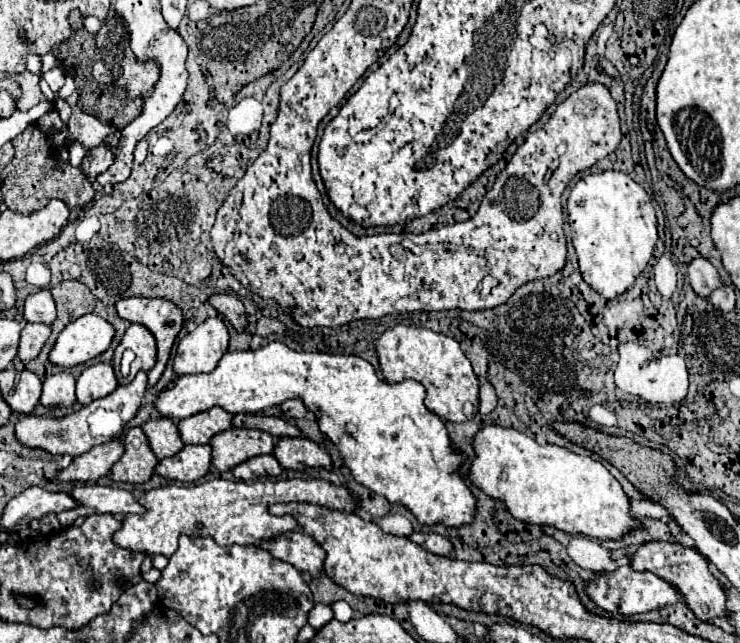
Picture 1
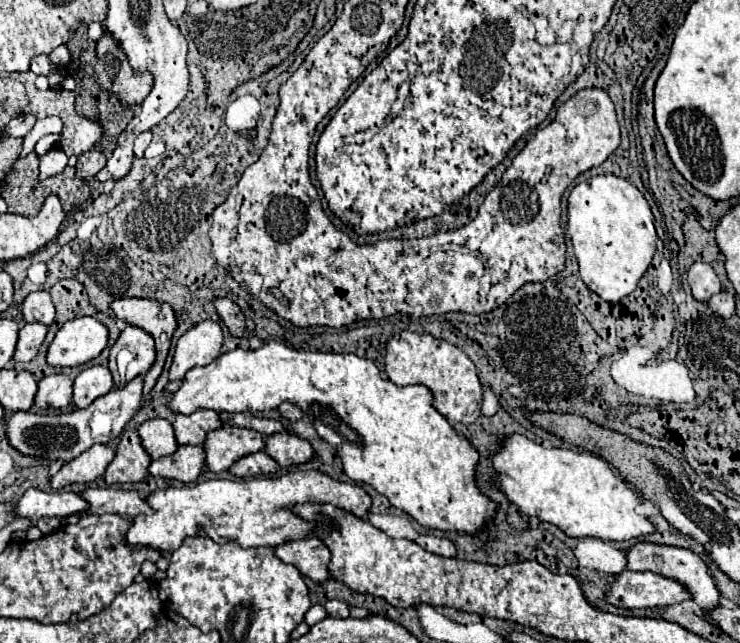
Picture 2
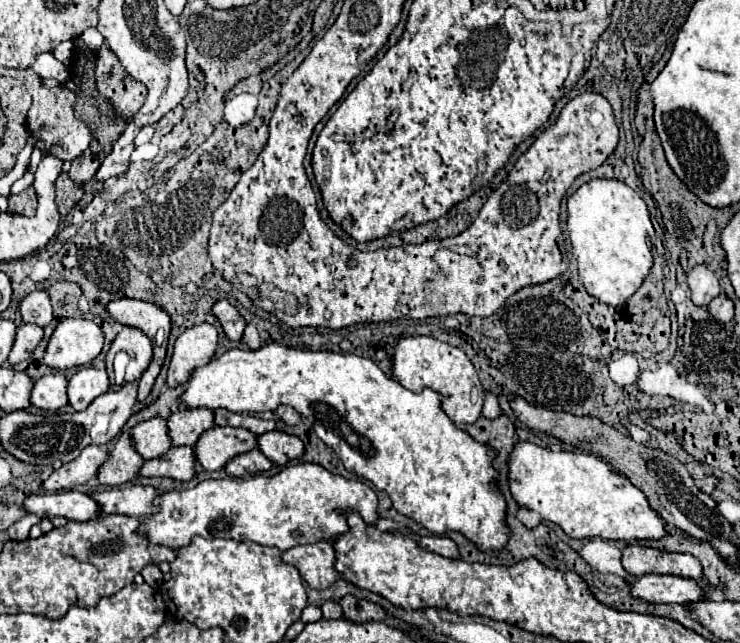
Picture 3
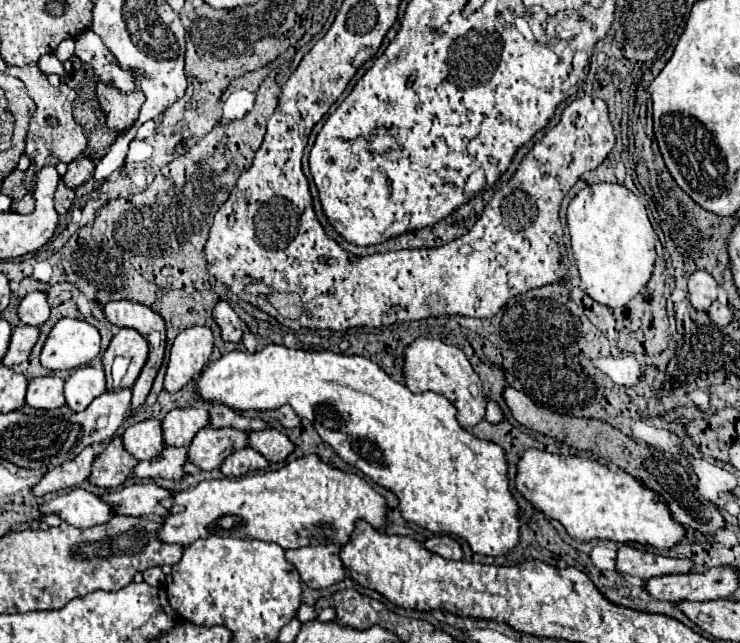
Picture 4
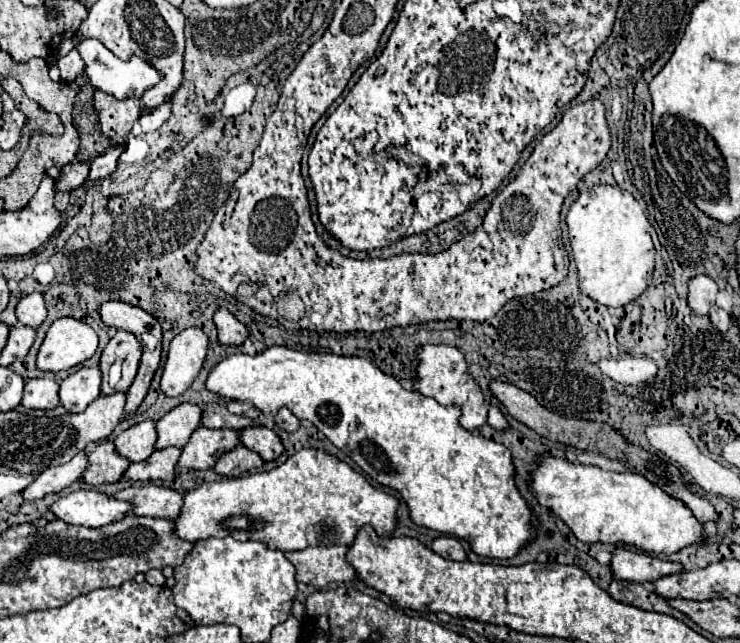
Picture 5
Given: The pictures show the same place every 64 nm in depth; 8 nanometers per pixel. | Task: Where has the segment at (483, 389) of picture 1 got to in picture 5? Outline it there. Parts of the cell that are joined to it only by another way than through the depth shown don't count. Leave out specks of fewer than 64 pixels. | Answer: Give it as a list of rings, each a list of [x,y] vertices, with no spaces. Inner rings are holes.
[[[490,406],[490,412],[488,412],[488,424],[490,424],[494,430],[506,430],[506,428],[508,428],[506,418],[502,416],[500,408],[496,408],[496,406]]]

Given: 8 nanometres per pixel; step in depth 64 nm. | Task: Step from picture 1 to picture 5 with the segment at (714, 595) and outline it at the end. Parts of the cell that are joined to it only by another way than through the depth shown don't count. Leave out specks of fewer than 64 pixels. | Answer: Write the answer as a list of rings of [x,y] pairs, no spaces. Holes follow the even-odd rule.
[[[618,546],[612,552],[610,570],[616,580],[642,584],[642,582],[654,582],[662,576],[670,576],[672,572],[682,572],[682,566],[678,562],[660,560],[656,556],[632,552],[632,550]]]

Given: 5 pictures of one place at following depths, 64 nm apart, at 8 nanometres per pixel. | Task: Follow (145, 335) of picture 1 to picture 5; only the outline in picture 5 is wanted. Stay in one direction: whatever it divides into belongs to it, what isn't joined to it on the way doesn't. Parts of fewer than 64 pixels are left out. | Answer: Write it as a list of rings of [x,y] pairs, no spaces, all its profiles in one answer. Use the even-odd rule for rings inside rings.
[[[118,330],[108,346],[102,350],[100,356],[100,370],[102,370],[102,394],[112,394],[112,392],[126,392],[136,376],[136,368],[140,364],[140,356],[142,356],[142,344],[136,340],[136,336],[132,336],[130,332]],[[122,360],[122,378],[116,384],[114,390],[110,390],[108,386],[108,370],[114,362]]]

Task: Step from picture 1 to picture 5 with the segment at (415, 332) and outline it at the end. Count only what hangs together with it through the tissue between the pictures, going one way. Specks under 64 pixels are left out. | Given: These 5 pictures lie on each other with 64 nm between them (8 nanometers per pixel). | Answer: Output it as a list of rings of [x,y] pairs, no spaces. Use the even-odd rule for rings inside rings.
[[[426,344],[426,346],[418,348],[418,356],[420,356],[420,364],[418,364],[418,376],[416,376],[416,380],[412,380],[414,388],[418,392],[422,392],[424,396],[434,398],[438,404],[458,406],[462,410],[460,426],[464,430],[474,432],[474,430],[482,428],[486,424],[490,404],[484,400],[474,378],[466,372],[466,360],[464,360],[462,352],[458,352],[458,348],[452,348],[452,346]]]

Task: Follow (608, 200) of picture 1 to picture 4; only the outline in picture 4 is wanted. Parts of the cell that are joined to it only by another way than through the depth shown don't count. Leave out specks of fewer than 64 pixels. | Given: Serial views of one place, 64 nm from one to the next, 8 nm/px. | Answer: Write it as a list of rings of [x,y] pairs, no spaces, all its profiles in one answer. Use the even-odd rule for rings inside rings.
[[[604,182],[582,188],[566,215],[584,292],[604,306],[626,306],[648,284],[656,260],[654,228],[644,204],[626,186]]]

